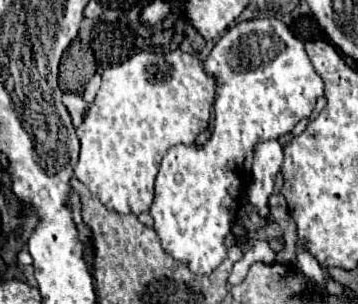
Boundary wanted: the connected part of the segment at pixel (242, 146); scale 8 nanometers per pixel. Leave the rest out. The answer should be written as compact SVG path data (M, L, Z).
M250 19L230 27L206 57L204 73L216 79L214 131L204 145L176 145L166 153L156 175L154 201L150 207L154 231L162 241L162 249L172 259L186 263L190 271L198 275L210 275L226 259L224 239L232 231L240 197L252 179L254 147L260 141L278 139L280 135L290 133L300 119L312 115L318 97L324 95L324 83L316 75L304 51L304 43L278 19Z

